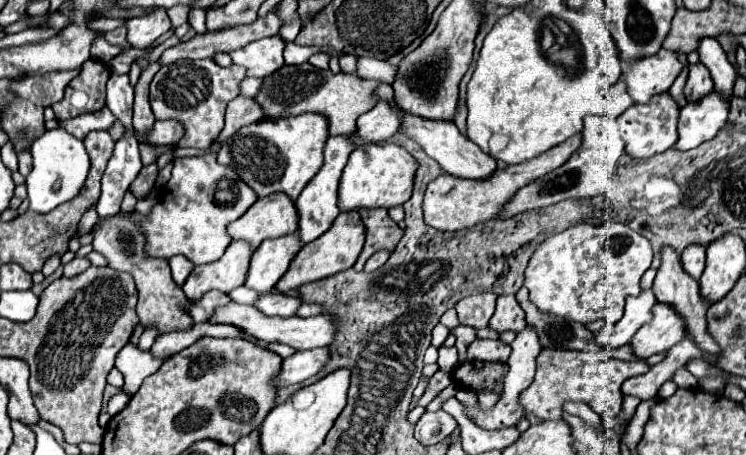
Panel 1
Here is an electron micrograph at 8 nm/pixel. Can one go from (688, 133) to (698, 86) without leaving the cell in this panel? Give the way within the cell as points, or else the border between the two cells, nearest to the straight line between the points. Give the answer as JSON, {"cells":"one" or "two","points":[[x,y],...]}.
{"cells":"two","points":[[689,103],[698,102],[699,100],[705,98],[707,94],[711,94],[711,92],[714,91]]}

